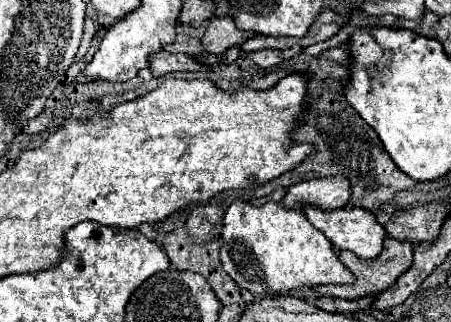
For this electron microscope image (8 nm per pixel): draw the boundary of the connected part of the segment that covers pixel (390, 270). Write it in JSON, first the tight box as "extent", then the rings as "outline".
{"extent":[316,238,412,300],"outline":[[[386,238],[382,254],[374,260],[360,260],[354,252],[340,252],[338,258],[346,268],[352,270],[352,274],[356,276],[356,282],[348,284],[348,286],[320,286],[316,290],[322,296],[336,296],[336,298],[346,298],[346,300],[356,300],[356,298],[362,298],[362,296],[374,296],[374,294],[380,294],[380,292],[388,290],[404,274],[404,270],[408,270],[408,266],[412,264],[412,244]]]}

